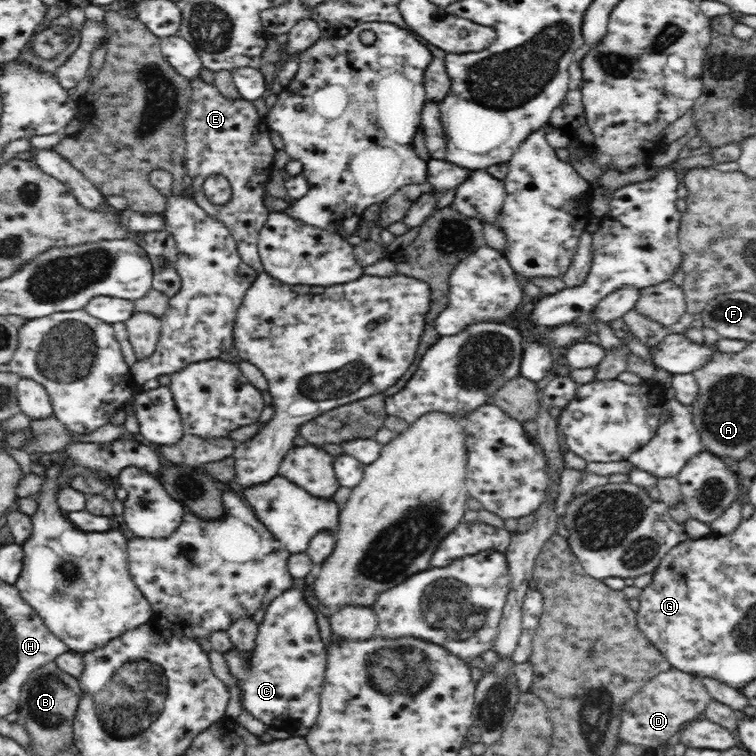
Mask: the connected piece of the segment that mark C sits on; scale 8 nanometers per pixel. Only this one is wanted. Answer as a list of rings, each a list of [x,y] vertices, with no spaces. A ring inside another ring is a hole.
[[[295,587],[286,590],[263,611],[264,618],[258,625],[258,634],[250,658],[242,658],[235,648],[230,648],[223,654],[230,672],[239,681],[238,687],[242,688],[240,690],[242,707],[268,727],[310,728],[319,715],[319,694],[326,680],[327,646],[320,639],[315,612],[306,601],[302,591]]]

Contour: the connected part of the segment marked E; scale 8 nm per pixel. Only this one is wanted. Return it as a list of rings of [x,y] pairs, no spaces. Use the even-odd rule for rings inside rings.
[[[200,77],[191,82],[191,104],[183,135],[186,149],[186,170],[193,178],[194,198],[198,207],[229,228],[235,238],[238,254],[250,268],[263,272],[258,254],[258,235],[263,229],[270,210],[264,205],[266,184],[273,171],[274,154],[278,151],[270,141],[266,118],[258,115],[252,102],[245,99],[226,99],[214,84],[206,84]],[[220,174],[230,182],[232,198],[227,204],[212,204],[203,192],[204,180]]]

